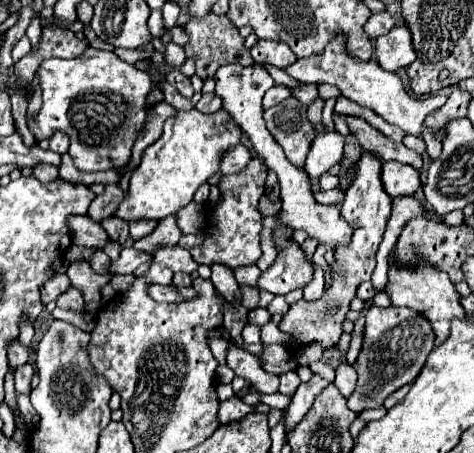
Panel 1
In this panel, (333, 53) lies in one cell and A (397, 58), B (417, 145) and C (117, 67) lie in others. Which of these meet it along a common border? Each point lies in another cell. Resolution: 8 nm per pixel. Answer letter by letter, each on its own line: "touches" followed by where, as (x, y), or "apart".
A: touches (382, 67)
B: touches (413, 134)
C: apart

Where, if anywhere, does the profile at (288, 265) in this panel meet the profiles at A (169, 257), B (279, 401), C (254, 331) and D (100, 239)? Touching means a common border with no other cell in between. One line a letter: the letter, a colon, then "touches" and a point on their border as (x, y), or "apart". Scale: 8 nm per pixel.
A: apart
B: apart
C: apart
D: apart

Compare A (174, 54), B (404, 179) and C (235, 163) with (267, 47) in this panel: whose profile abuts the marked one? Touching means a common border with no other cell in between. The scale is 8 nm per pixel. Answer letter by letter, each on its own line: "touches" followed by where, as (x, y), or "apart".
A: apart
B: apart
C: apart

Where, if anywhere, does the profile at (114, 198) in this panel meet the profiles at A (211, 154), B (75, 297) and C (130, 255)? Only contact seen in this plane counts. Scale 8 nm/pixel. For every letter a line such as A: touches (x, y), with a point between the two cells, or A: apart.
A: touches (118, 205)
B: apart
C: apart

